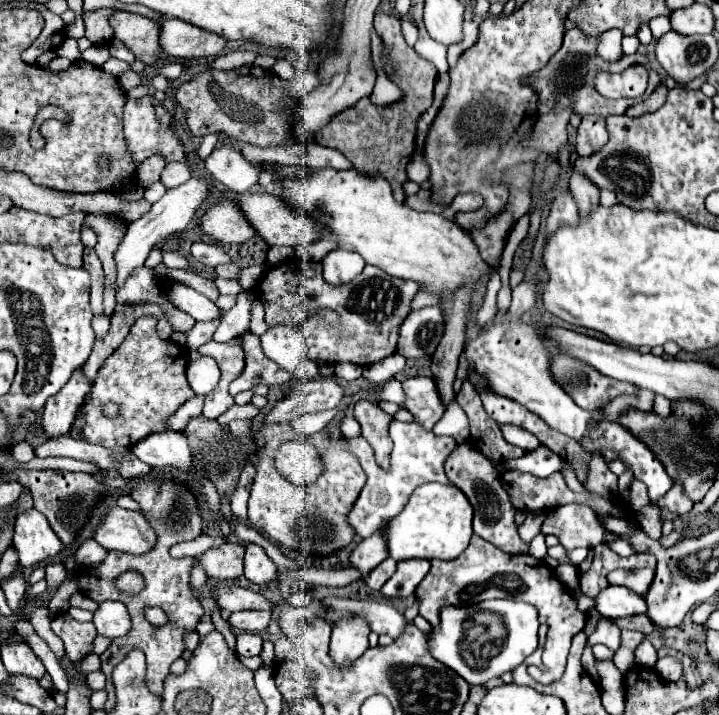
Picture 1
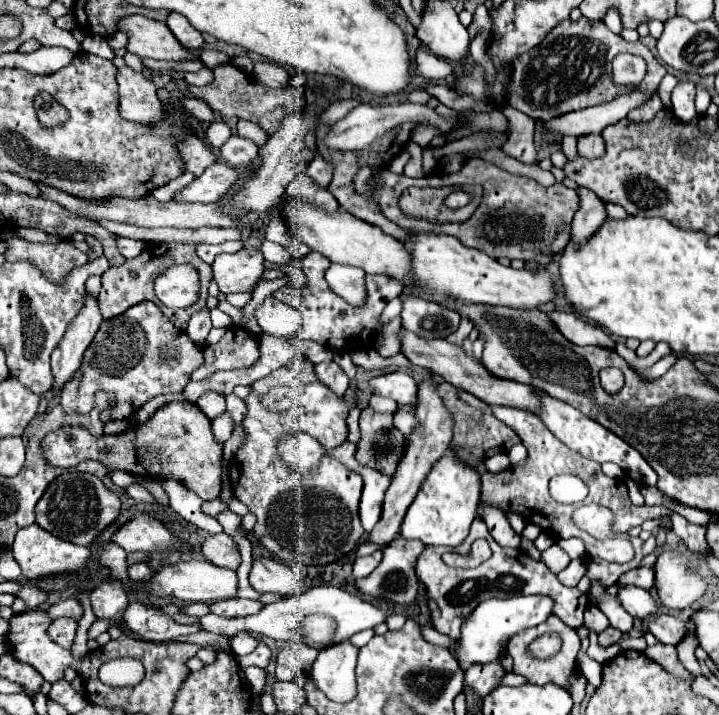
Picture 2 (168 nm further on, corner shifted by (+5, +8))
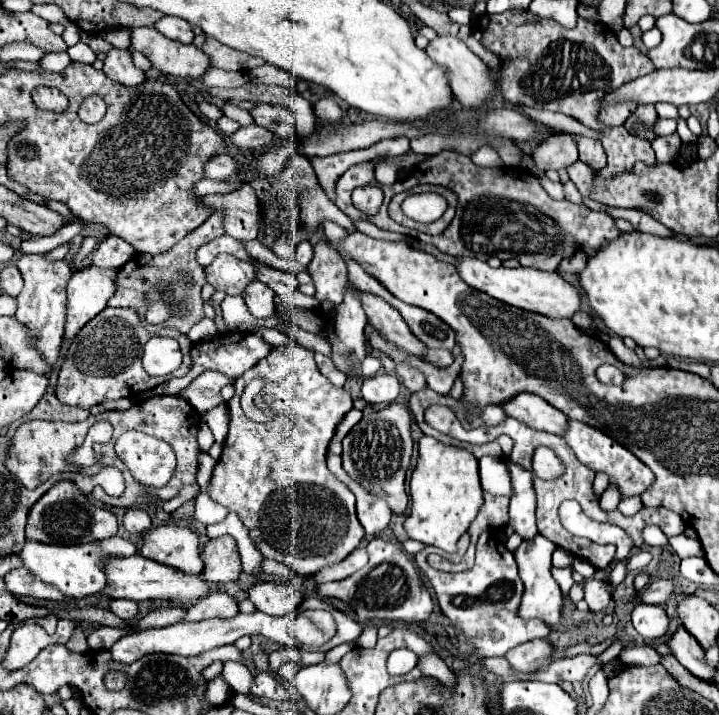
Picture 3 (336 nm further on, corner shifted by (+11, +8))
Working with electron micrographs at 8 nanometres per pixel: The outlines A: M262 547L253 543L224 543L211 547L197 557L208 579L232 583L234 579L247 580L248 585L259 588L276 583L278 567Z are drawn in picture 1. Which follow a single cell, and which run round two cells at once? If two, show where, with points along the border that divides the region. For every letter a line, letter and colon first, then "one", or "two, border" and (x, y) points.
A: two, border (245, 544), (243, 561), (242, 577)

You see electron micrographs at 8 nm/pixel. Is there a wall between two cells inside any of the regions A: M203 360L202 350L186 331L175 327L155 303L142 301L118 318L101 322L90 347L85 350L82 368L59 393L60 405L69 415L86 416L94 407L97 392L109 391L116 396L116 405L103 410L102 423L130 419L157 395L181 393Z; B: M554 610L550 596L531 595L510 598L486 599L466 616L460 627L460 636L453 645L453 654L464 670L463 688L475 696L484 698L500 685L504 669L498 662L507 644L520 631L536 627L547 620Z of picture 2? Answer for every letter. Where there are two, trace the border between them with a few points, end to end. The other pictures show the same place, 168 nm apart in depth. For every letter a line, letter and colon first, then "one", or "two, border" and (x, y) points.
A: one
B: two, border (497, 661), (478, 663), (464, 670)

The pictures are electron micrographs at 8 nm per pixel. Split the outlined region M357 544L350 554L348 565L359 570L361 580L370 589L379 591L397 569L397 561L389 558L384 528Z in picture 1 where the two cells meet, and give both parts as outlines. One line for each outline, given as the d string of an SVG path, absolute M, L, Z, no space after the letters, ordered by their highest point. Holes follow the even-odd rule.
M384 528L371 537L361 539L357 544L350 554L348 565L359 570L363 580L379 563L389 558Z
M387 558L379 563L374 570L370 571L363 581L375 591L379 591L381 587L384 586L384 583L390 579L390 576L394 575L397 569L397 561L394 561L392 558Z

